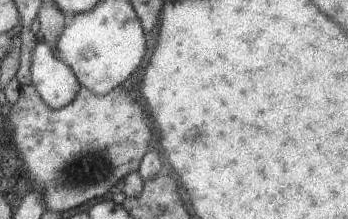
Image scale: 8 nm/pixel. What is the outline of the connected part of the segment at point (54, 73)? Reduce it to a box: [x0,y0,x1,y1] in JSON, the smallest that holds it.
[30,42,81,110]

